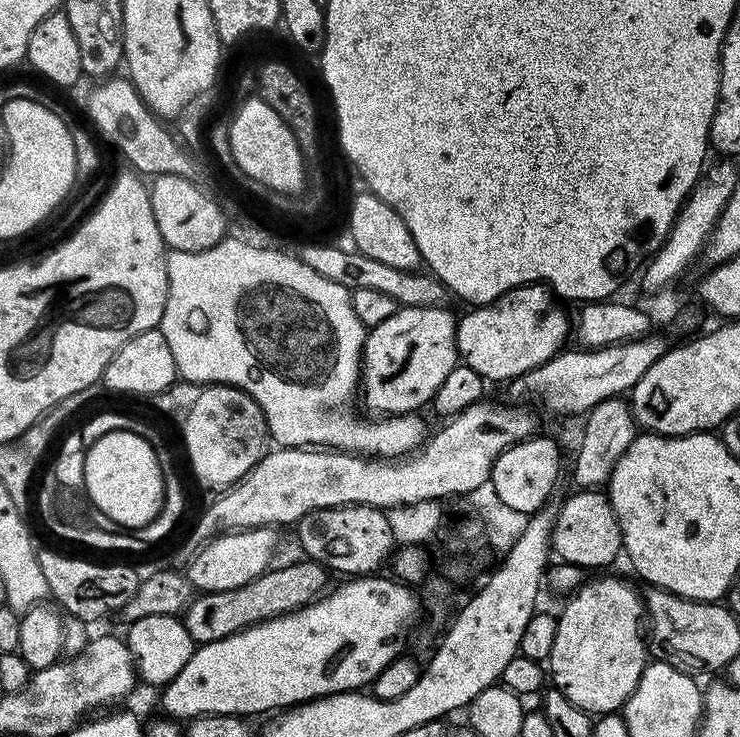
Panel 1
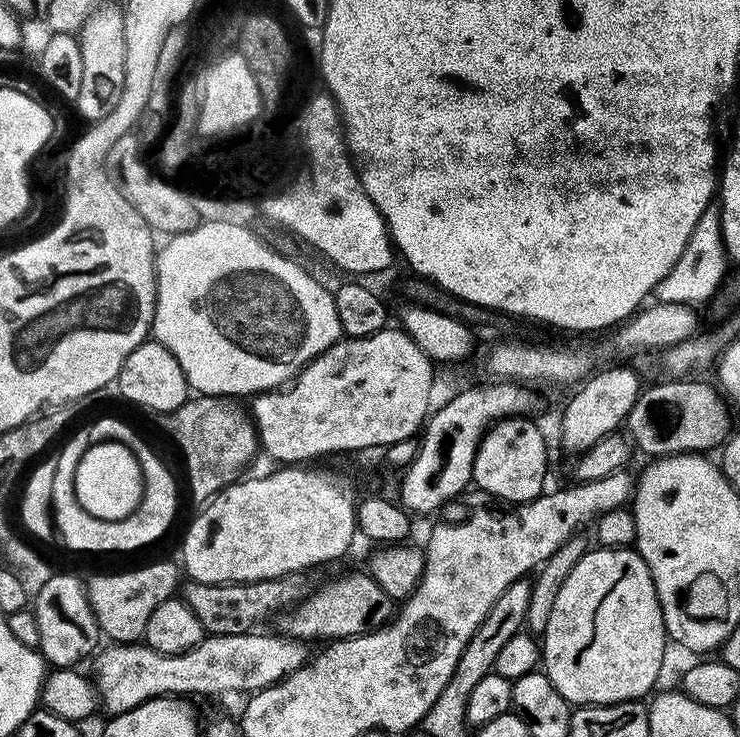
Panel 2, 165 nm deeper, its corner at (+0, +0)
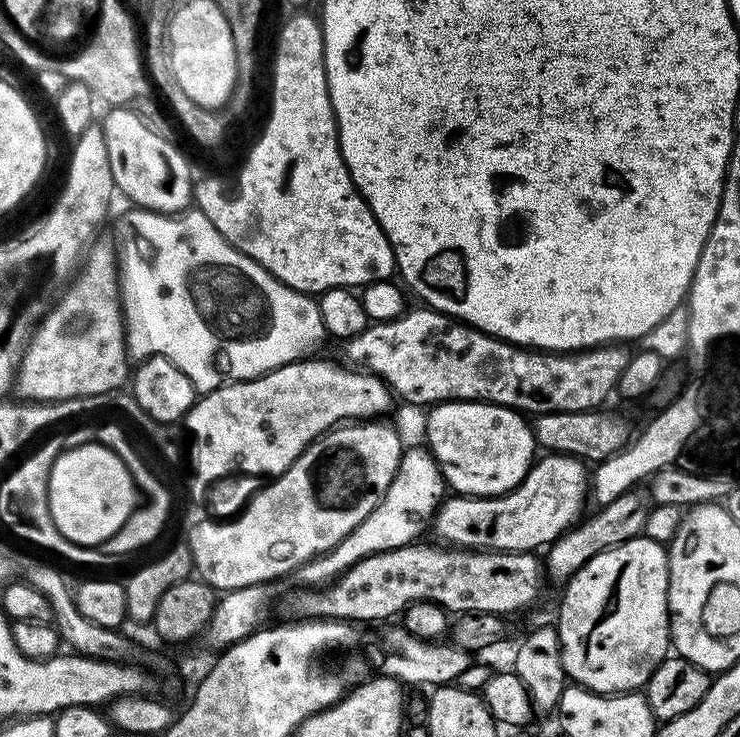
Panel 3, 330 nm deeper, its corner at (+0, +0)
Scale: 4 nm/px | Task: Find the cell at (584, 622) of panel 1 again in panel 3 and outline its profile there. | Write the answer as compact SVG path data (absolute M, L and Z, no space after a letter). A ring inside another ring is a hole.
M647 534L622 541L590 558L563 588L558 631L567 679L605 694L643 689L670 652L667 547Z

